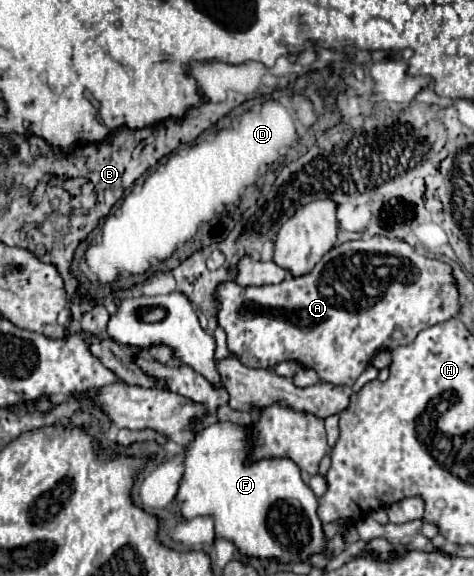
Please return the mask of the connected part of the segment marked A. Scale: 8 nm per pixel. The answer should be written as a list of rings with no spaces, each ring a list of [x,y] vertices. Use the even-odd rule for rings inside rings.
[[[374,235],[332,247],[310,273],[288,277],[278,285],[240,287],[226,281],[216,287],[218,327],[226,333],[228,351],[248,367],[272,369],[280,361],[298,361],[318,373],[322,381],[352,387],[380,349],[410,343],[422,329],[458,315],[458,289],[448,263],[418,253],[402,239]]]

